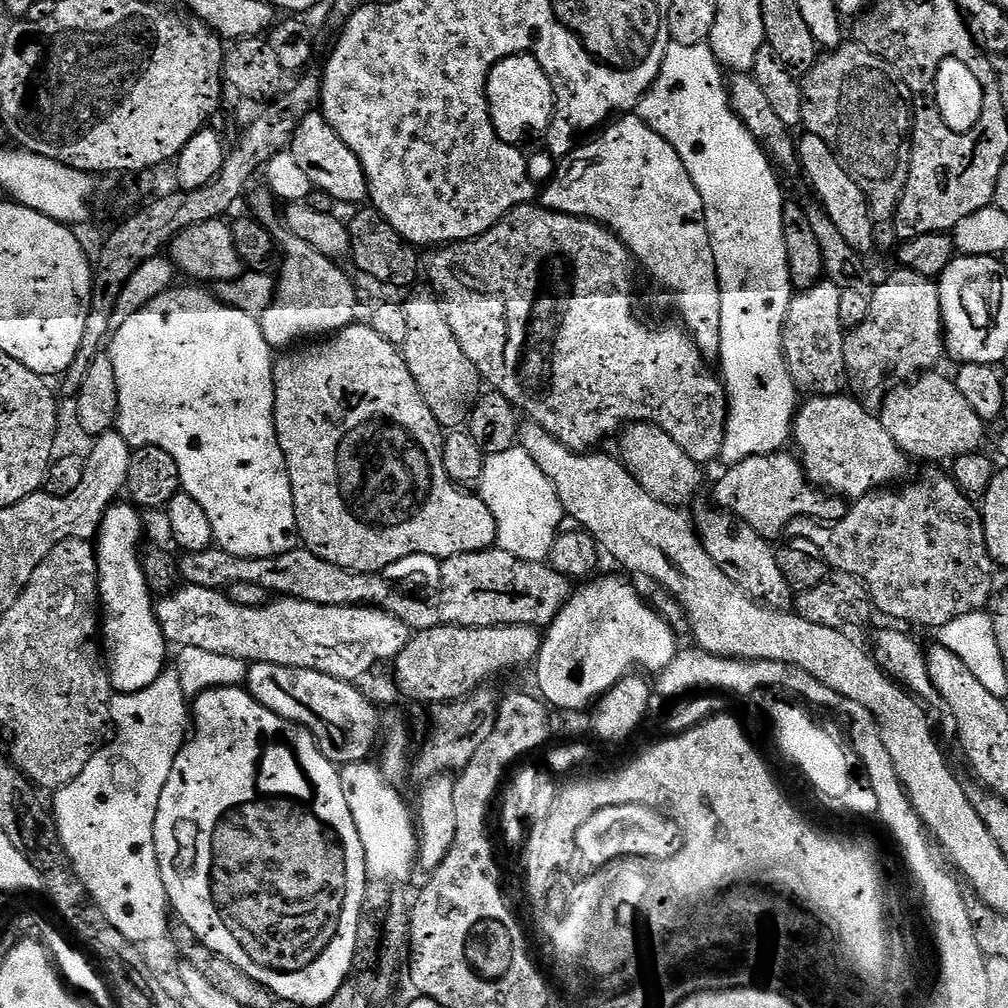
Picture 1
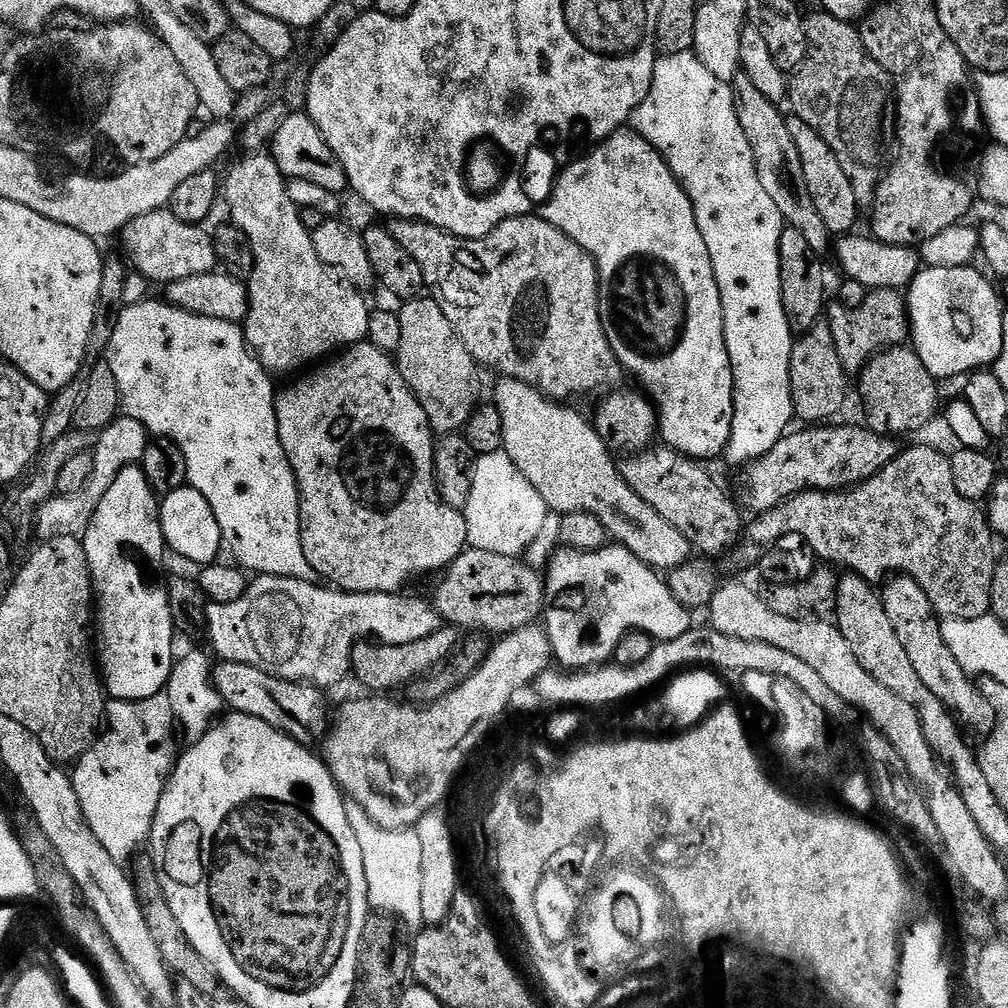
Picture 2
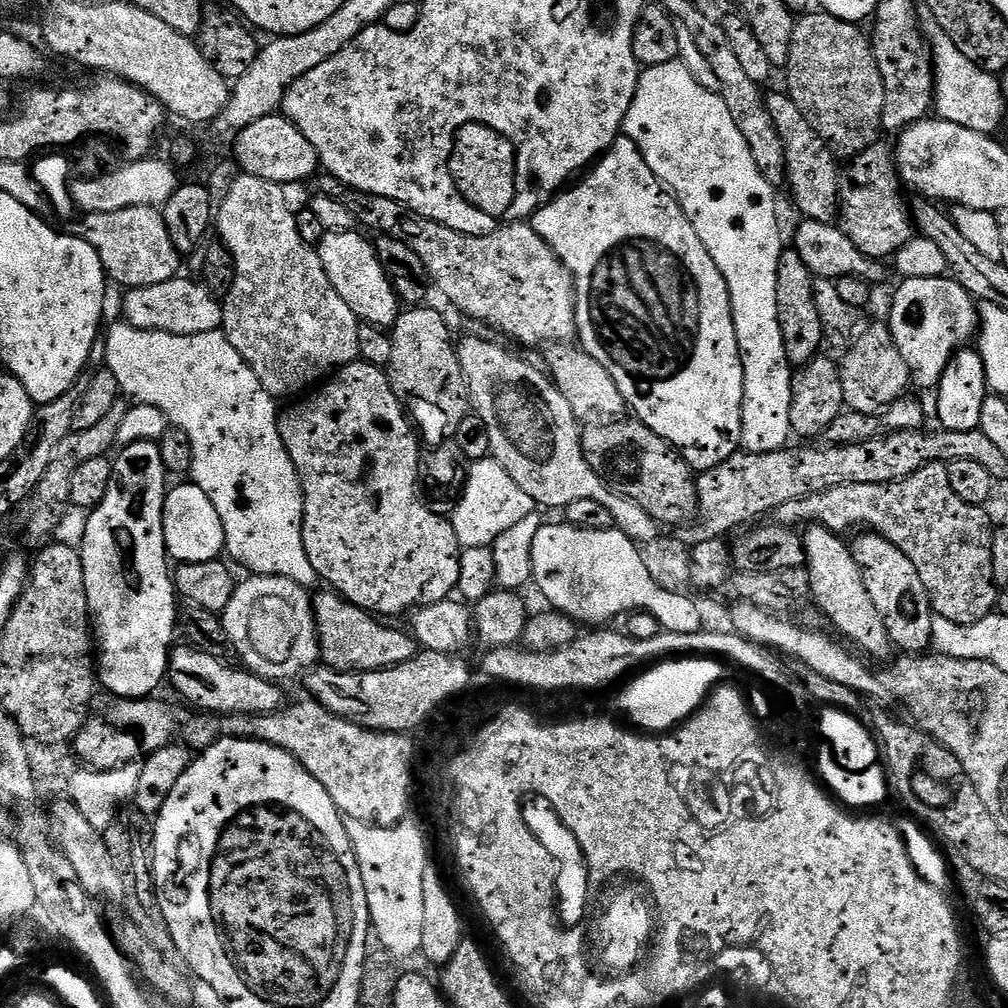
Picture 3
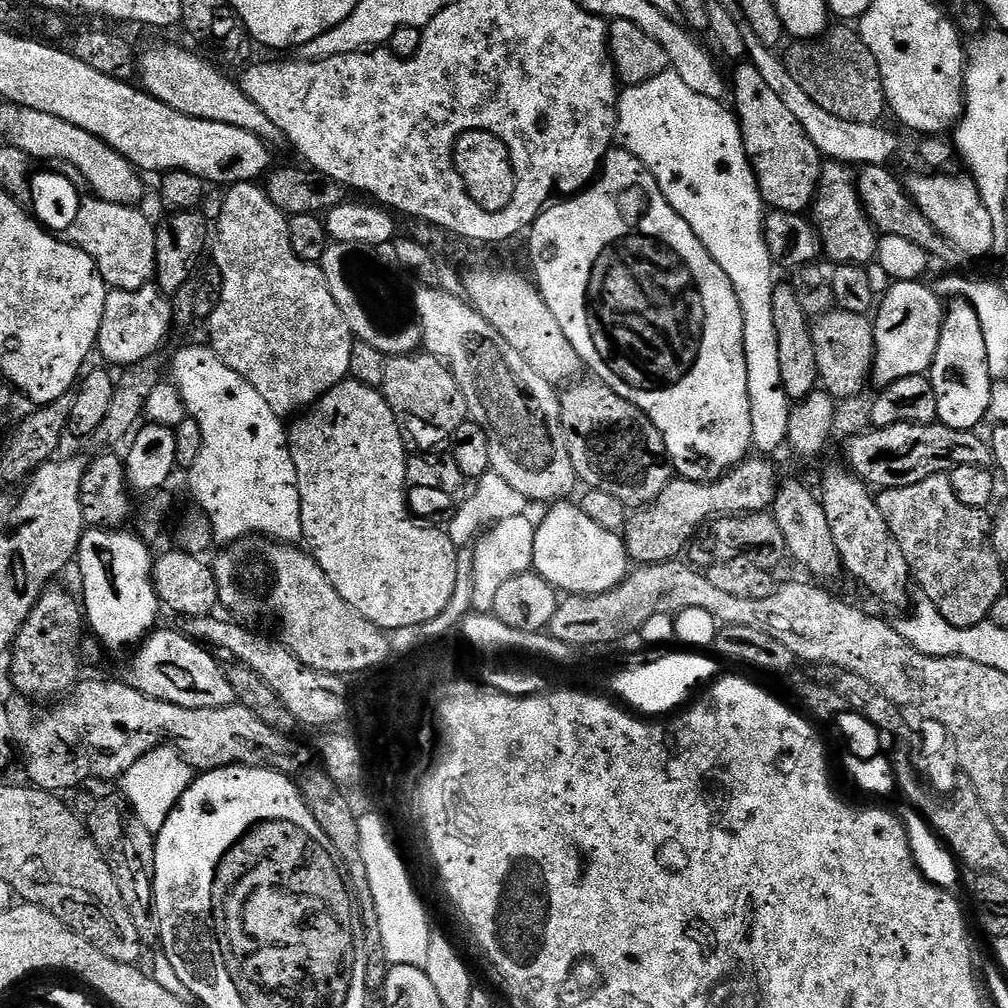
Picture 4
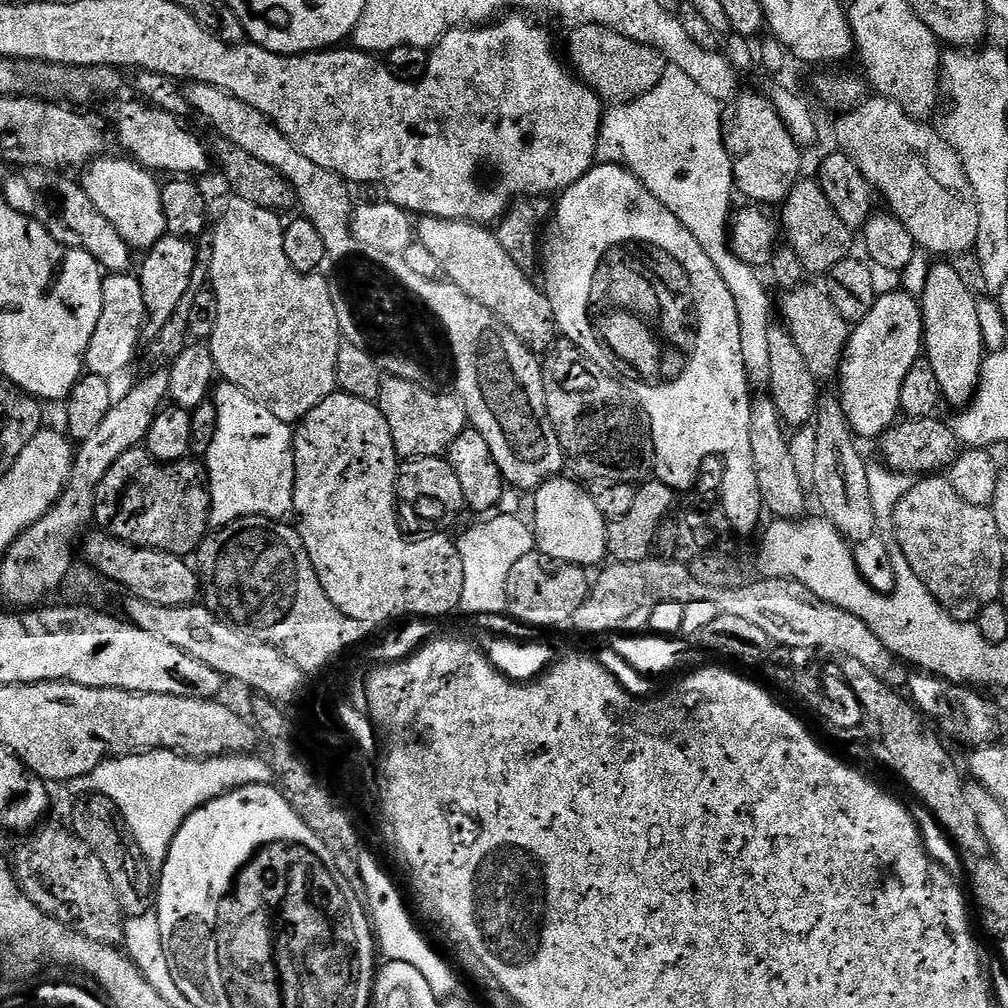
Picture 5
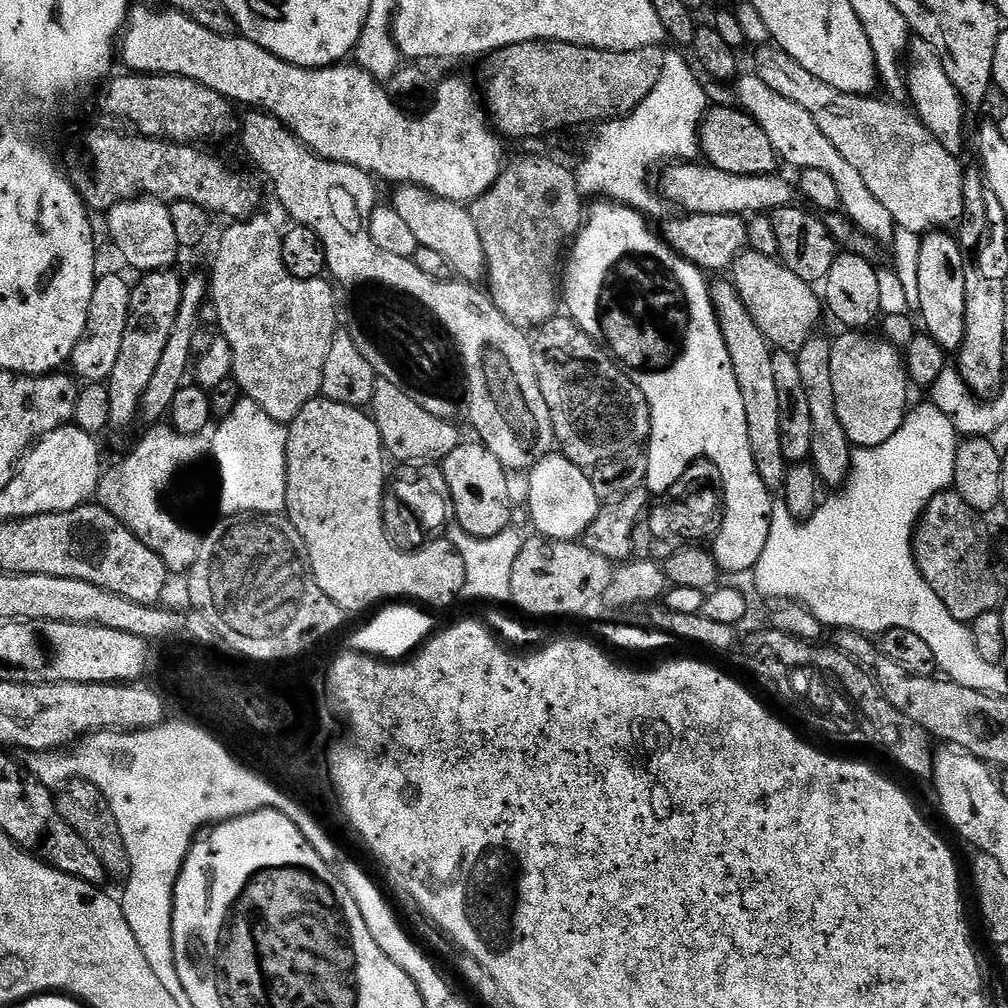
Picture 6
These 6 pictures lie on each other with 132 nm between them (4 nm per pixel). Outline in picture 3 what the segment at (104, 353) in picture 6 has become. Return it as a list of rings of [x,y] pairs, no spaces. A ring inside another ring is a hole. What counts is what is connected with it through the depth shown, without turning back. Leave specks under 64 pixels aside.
[[[167,280],[158,282],[154,286],[145,288],[133,288],[125,291],[124,296],[124,316],[127,323],[132,324],[135,328],[141,328],[147,332],[169,332],[170,334],[206,334],[207,332],[221,331],[224,322],[224,305],[218,299],[217,293],[208,289],[207,284],[192,280]]]

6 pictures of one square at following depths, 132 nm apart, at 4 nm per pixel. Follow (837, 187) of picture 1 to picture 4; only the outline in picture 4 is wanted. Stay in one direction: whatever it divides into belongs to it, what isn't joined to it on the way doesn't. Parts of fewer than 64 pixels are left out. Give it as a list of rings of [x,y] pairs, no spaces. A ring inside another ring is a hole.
[[[740,62],[730,72],[730,96],[736,99],[734,115],[740,121],[740,133],[748,160],[760,187],[760,197],[769,209],[778,212],[807,213],[820,184],[820,151],[810,142],[802,122],[790,114],[782,98],[762,78],[751,62]]]

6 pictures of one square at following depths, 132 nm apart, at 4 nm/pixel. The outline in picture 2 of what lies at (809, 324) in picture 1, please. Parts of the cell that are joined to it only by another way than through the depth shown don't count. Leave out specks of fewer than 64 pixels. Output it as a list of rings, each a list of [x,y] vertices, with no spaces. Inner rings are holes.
[[[821,322],[803,333],[792,345],[790,358],[790,390],[792,391],[792,410],[797,421],[808,426],[820,426],[832,422],[844,408],[848,400],[849,373],[838,358],[834,347],[834,334],[830,334],[827,322]]]

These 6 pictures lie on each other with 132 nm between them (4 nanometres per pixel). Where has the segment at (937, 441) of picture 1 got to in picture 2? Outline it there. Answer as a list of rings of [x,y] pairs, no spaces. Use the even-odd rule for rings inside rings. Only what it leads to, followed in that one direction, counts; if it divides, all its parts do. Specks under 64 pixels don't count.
[[[911,347],[888,348],[879,352],[858,374],[860,400],[868,415],[867,427],[881,434],[896,432],[920,432],[931,422],[942,408],[941,385],[922,366],[922,358]]]

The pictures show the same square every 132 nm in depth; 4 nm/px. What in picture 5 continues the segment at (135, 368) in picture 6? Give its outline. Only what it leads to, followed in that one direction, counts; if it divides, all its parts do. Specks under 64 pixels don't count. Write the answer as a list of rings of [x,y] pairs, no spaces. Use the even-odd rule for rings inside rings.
[[[166,234],[152,248],[143,253],[138,279],[142,286],[142,302],[146,317],[143,331],[149,337],[156,336],[178,310],[182,298],[193,291],[192,275],[196,272],[196,244],[186,237],[174,237]]]

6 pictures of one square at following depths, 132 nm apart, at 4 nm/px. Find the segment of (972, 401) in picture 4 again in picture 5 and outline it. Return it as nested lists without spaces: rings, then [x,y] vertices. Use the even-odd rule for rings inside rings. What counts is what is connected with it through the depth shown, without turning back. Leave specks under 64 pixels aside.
[[[936,262],[924,280],[923,355],[934,366],[941,397],[957,406],[971,403],[979,386],[980,371],[986,355],[984,327],[978,322],[978,300],[972,297],[964,276],[952,262]]]

